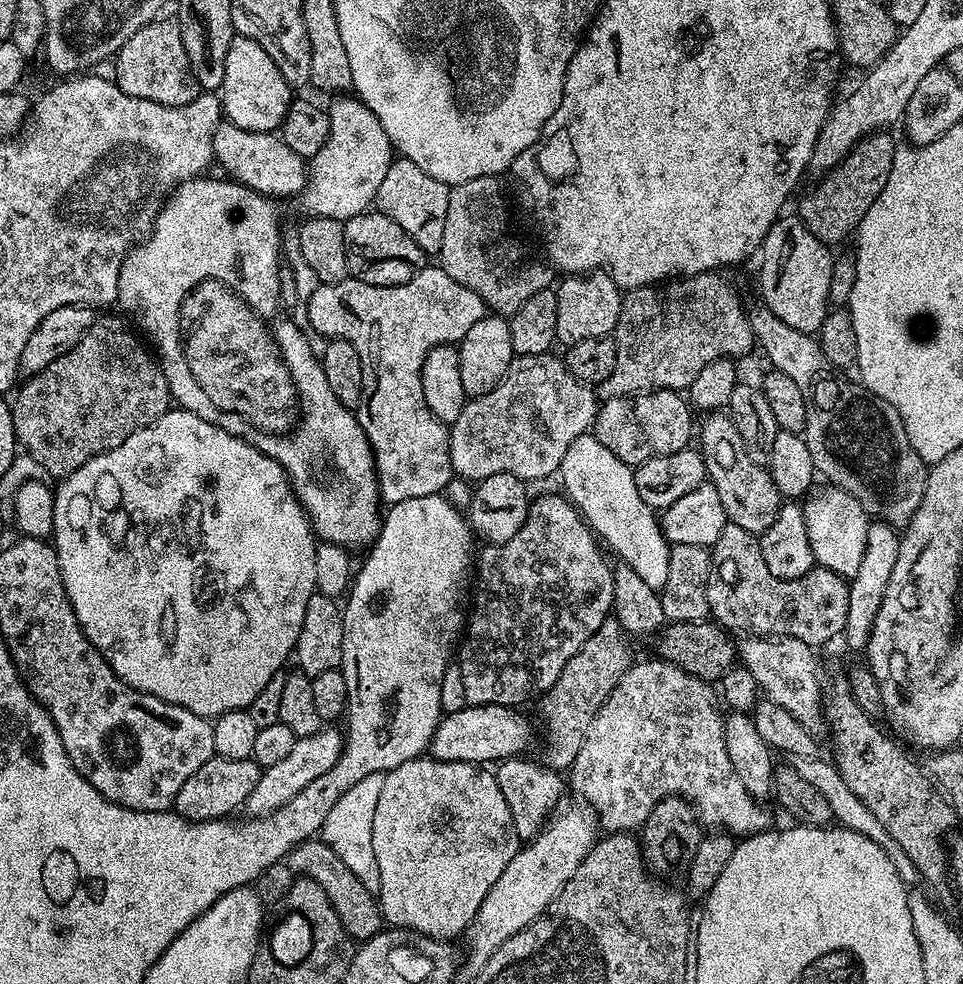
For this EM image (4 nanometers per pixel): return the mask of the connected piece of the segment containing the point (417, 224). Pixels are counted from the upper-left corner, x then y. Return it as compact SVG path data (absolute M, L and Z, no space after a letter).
M403 158L393 159L386 170L386 178L382 178L382 186L378 186L375 207L389 216L425 254L439 253L442 246L442 233L446 231L446 206L448 205L449 185L438 182L438 178L430 178L414 162Z

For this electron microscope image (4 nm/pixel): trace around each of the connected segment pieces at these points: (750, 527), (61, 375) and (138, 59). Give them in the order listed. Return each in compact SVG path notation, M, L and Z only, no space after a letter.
M717 410L703 419L698 424L698 451L704 457L704 471L718 492L727 523L742 526L742 530L753 534L764 532L778 518L782 503L778 486L774 486L767 467L746 454L746 442L742 442L742 434L738 434L731 415Z
M116 316L93 319L92 325L84 331L74 347L66 350L62 358L54 358L46 370L27 377L15 393L16 401L11 401L17 441L23 451L25 448L55 478L70 475L90 458L126 442L130 434L139 428L147 428L169 411L170 393L163 367L151 351L148 353L140 345L141 337L125 324Z
M157 18L142 26L138 34L120 47L114 57L114 83L134 98L146 98L162 106L186 106L186 102L194 102L194 98L201 95L202 89L186 58L186 46L182 46L180 21L175 18L164 19Z

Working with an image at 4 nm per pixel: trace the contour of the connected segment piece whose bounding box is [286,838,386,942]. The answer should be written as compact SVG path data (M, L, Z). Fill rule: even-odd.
M323 839L304 840L298 846L294 846L288 851L286 863L297 877L310 878L318 882L322 890L326 890L330 906L334 906L342 926L353 941L368 940L385 927L386 921L384 915L380 913L377 897L370 890L366 890L362 882L358 882L358 874L354 874L354 870L350 870L350 866L346 866L346 862L342 862L342 858L338 858L338 854L334 854L334 850L330 850L330 846L325 844Z

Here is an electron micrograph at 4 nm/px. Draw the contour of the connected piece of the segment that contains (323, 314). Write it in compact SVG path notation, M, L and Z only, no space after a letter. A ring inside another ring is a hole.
M425 266L410 282L394 286L374 286L355 278L345 278L337 284L320 284L306 298L308 320L324 338L345 340L358 350L362 362L364 398L360 429L366 434L372 455L376 458L376 481L380 483L380 498L385 505L406 502L406 498L439 496L454 479L450 462L449 425L430 414L426 398L422 398L422 362L430 350L439 344L455 345L486 315L482 298L474 290L466 290L439 266Z

